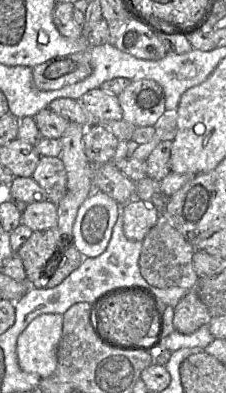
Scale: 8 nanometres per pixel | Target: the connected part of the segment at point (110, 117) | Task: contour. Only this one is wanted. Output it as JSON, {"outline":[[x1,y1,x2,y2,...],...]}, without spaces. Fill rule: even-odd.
{"outline":[[100,88,88,91,78,101,97,123,121,120,123,117,117,96]]}

